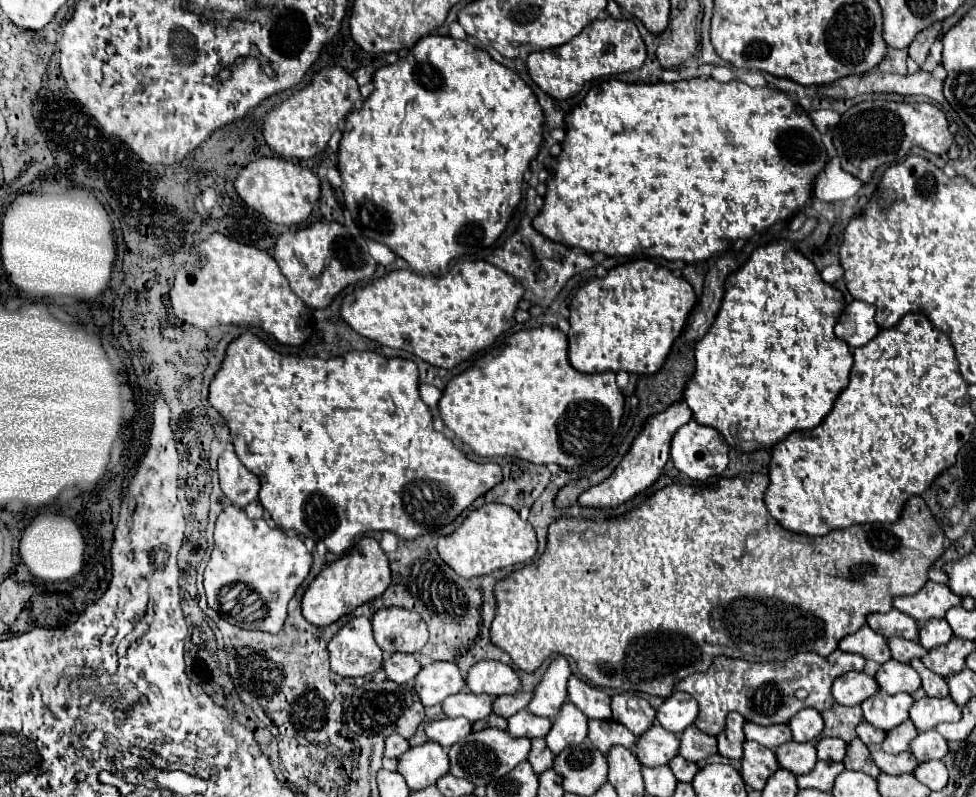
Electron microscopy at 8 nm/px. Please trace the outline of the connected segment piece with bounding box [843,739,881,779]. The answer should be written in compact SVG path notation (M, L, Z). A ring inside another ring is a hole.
M853 739L849 743L843 765L845 765L845 769L863 771L863 773L867 773L867 775L871 775L875 779L881 775L881 769L869 759L869 749L865 747L865 743L861 739Z

